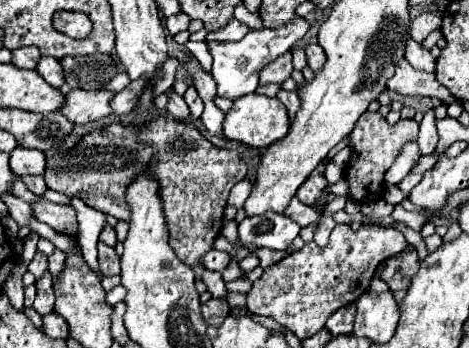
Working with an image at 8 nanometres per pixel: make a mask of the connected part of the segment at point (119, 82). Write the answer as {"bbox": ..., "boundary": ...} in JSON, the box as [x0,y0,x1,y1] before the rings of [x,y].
{"bbox":[103,72,131,92],"boundary":[[[121,72],[121,74],[117,74],[109,84],[105,84],[103,86],[103,90],[113,90],[113,92],[121,92],[125,86],[129,86],[129,82],[131,82],[131,78],[127,76],[127,72]]]}

